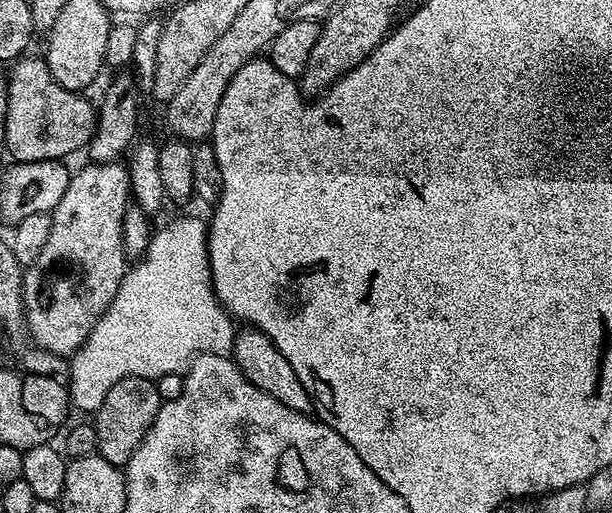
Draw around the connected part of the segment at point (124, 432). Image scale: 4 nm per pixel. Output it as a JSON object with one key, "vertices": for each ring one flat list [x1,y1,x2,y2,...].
{"vertices":[[126,377,113,383,113,387,109,387,109,391,103,397,101,407,93,417,93,424,97,431,97,443,99,444,98,456,109,459,109,463,114,465,126,466,133,451,137,451,141,439,145,439,160,404,161,398,154,380]]}

